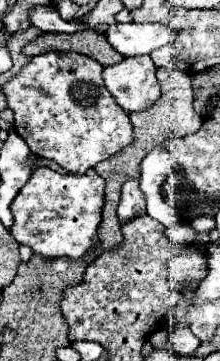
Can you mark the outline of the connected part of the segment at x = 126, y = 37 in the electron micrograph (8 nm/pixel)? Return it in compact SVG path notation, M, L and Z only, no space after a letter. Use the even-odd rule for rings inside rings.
M111 24L107 28L107 40L109 44L121 52L123 56L141 56L151 54L157 48L163 48L171 40L175 40L173 28L167 28L165 24Z

